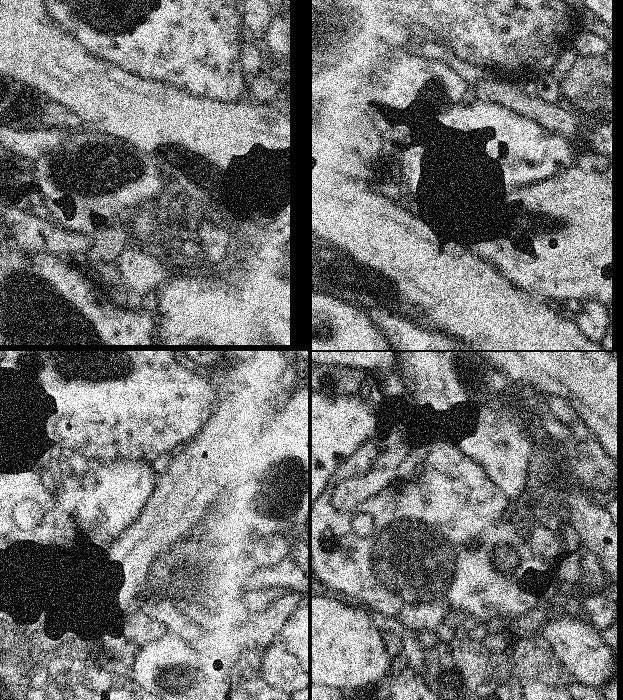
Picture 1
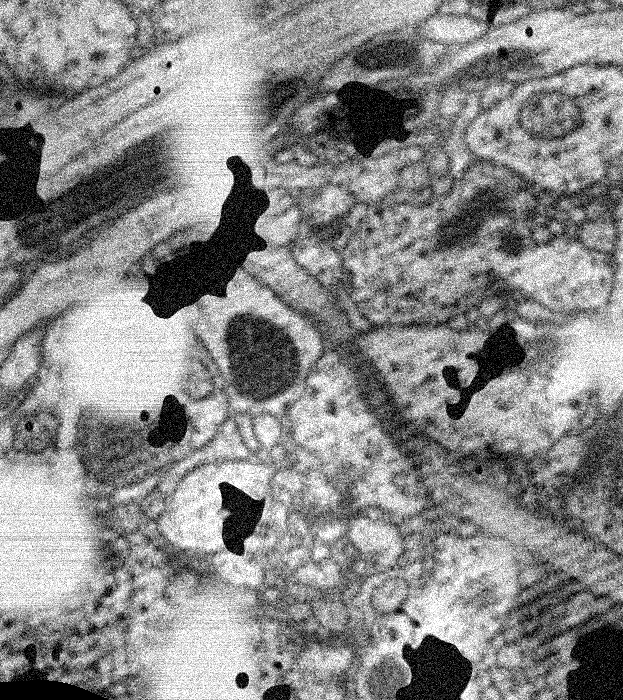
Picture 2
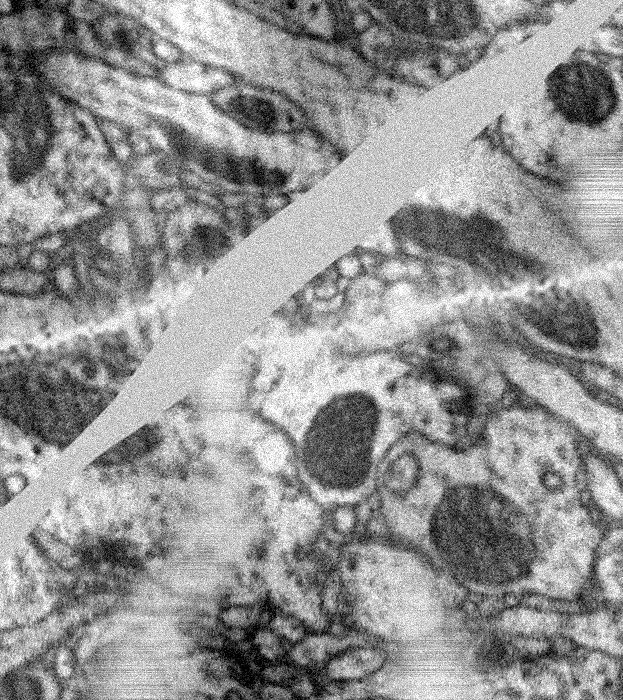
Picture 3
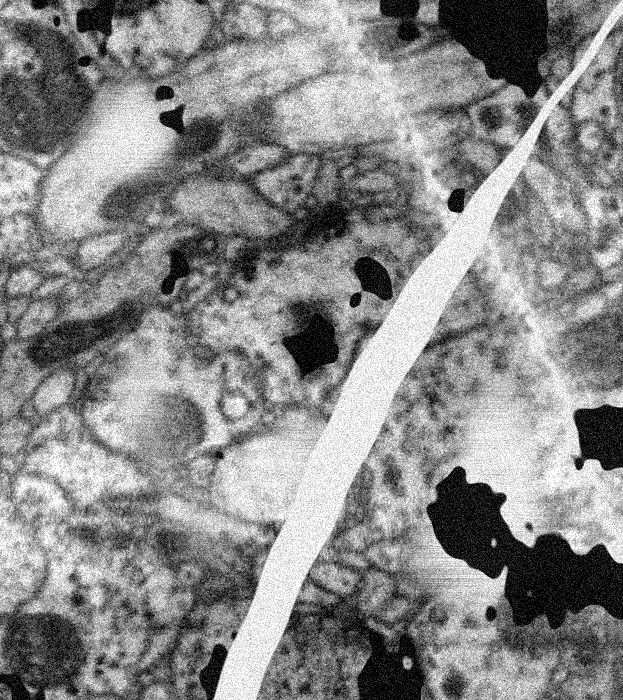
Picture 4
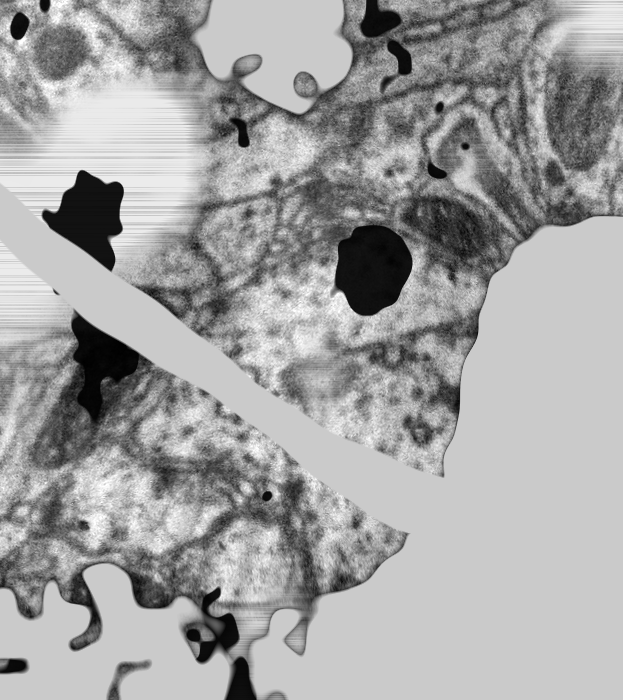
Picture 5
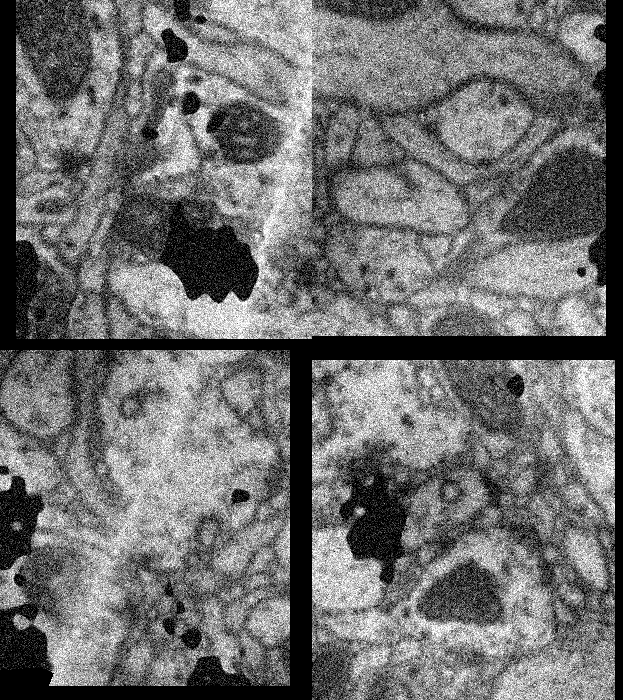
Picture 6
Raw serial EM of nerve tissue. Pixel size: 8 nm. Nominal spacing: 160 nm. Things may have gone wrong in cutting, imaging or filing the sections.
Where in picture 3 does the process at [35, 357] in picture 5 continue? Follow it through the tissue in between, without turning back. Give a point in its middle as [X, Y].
[601, 377]

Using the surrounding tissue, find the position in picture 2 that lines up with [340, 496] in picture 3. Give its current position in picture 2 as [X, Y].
[258, 414]

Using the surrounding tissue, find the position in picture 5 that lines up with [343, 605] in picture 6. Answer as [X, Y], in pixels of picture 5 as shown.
[240, 596]

